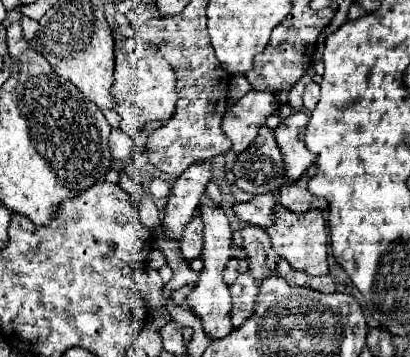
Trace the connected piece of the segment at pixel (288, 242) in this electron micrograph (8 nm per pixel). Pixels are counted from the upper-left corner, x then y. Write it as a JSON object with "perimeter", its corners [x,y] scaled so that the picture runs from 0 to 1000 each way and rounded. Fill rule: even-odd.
{"perimeter":[[[671,577],[671,622],[651,639],[671,706],[695,723],[720,756],[739,756],[759,773],[802,768],[798,745],[798,616],[783,588],[759,588],[749,599],[720,599],[700,583]]]}

